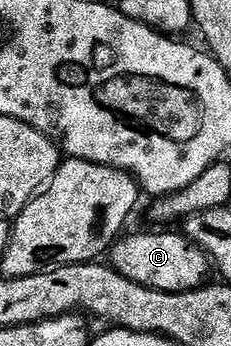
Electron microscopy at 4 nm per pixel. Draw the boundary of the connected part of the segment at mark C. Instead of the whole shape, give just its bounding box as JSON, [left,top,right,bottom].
[109,232,213,293]

